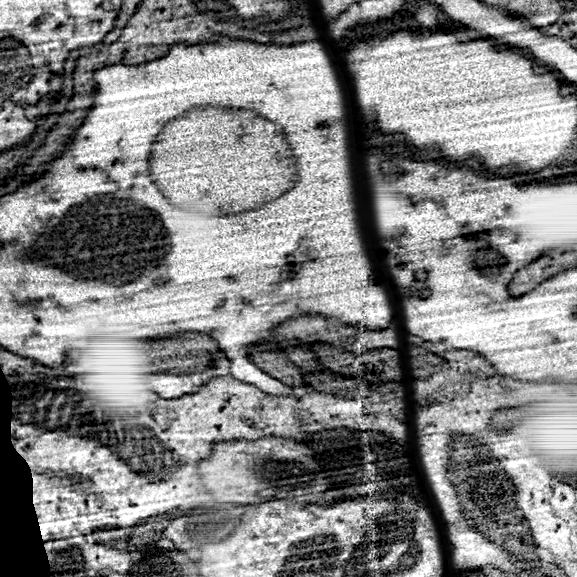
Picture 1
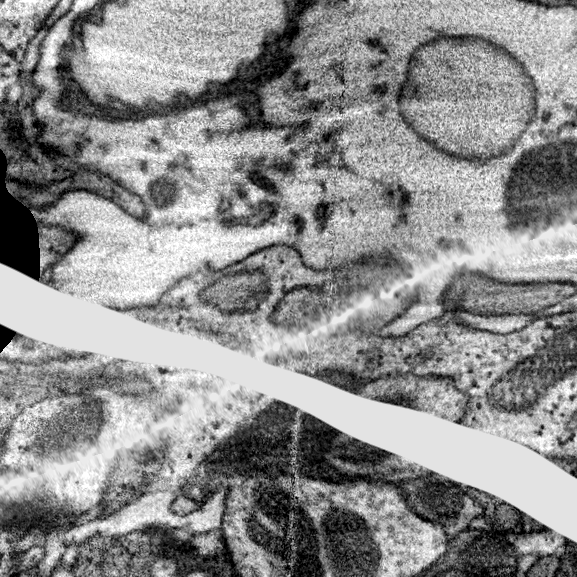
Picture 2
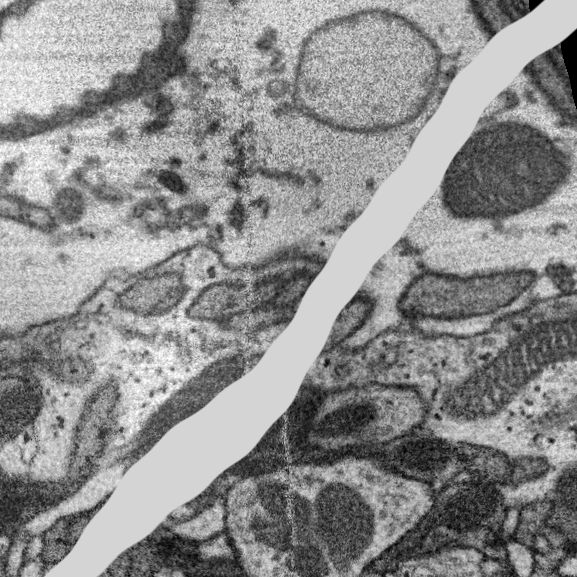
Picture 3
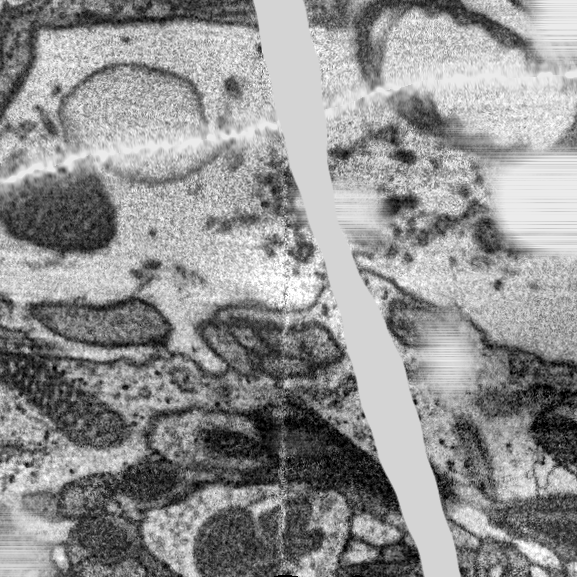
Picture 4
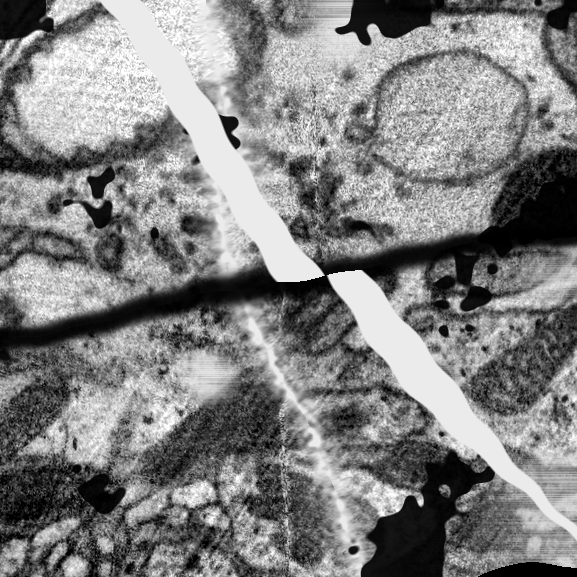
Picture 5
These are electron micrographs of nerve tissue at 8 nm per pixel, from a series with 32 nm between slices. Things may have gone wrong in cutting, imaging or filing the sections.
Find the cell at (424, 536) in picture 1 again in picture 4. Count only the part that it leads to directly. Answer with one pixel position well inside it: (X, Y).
(253, 548)

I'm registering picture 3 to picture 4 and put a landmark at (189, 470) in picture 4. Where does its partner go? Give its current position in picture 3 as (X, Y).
(377, 446)

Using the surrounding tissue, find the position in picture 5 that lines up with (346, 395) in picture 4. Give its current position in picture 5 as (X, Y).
(209, 353)

